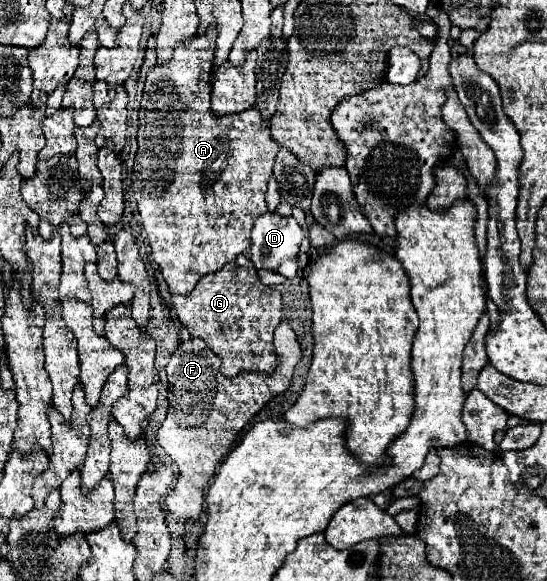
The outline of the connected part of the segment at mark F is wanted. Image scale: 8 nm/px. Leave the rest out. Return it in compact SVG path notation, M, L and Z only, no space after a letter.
M281 322L275 328L273 344L275 354L279 356L279 366L271 376L241 372L237 374L237 378L225 378L219 372L219 358L211 350L205 350L205 342L201 342L199 338L185 338L173 352L165 368L169 378L169 410L165 422L157 432L157 440L177 464L179 472L175 486L165 500L169 512L175 518L199 520L205 488L211 484L217 468L229 454L241 430L271 398L291 386L293 368L301 358L301 346L287 322Z

